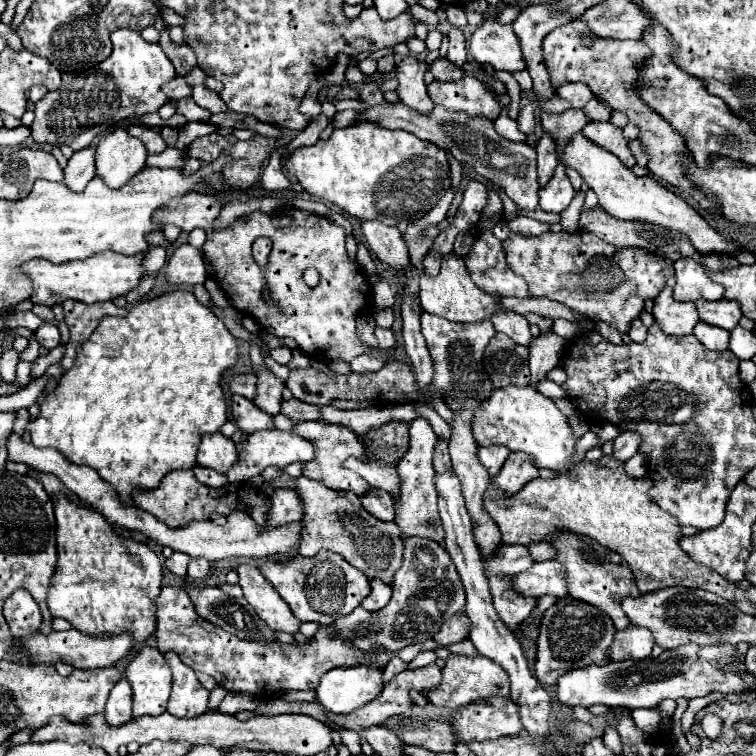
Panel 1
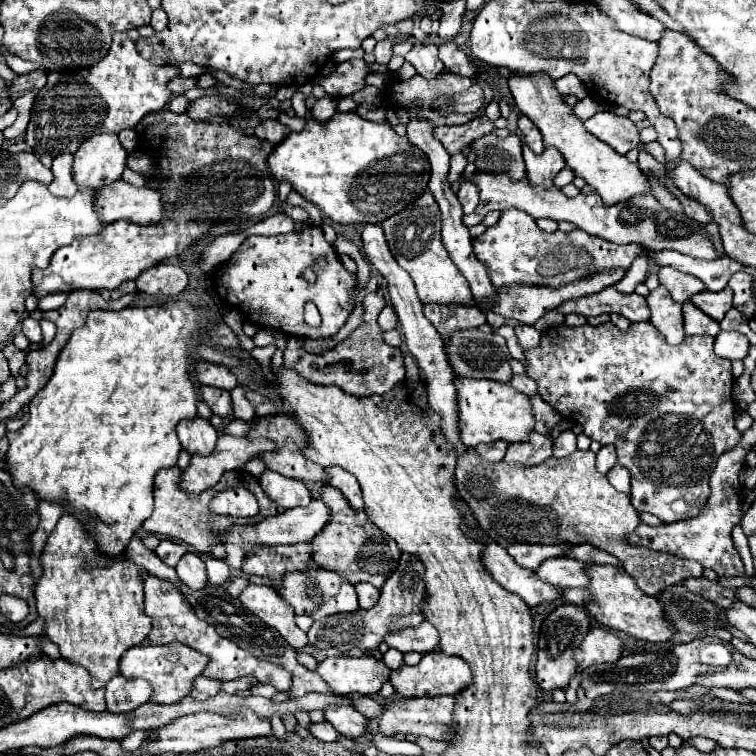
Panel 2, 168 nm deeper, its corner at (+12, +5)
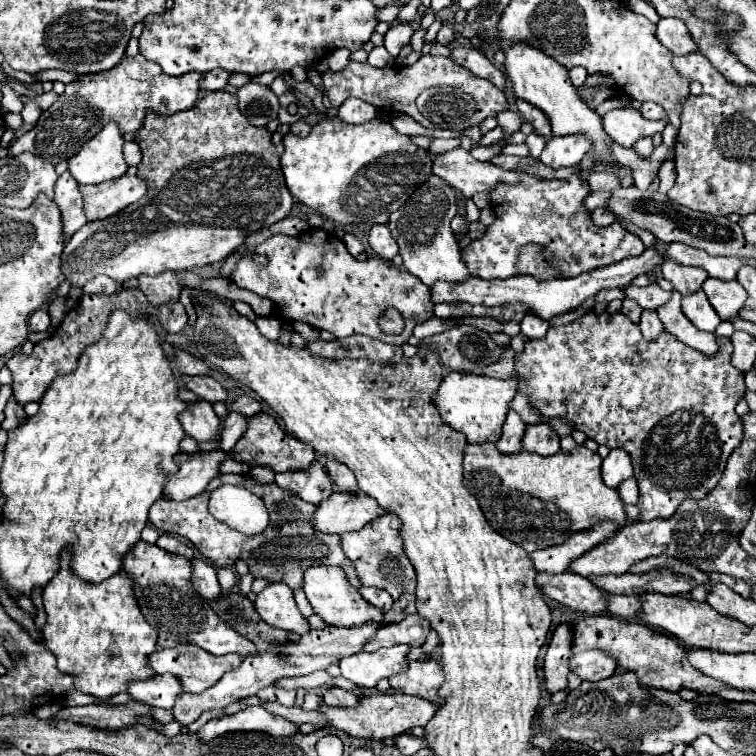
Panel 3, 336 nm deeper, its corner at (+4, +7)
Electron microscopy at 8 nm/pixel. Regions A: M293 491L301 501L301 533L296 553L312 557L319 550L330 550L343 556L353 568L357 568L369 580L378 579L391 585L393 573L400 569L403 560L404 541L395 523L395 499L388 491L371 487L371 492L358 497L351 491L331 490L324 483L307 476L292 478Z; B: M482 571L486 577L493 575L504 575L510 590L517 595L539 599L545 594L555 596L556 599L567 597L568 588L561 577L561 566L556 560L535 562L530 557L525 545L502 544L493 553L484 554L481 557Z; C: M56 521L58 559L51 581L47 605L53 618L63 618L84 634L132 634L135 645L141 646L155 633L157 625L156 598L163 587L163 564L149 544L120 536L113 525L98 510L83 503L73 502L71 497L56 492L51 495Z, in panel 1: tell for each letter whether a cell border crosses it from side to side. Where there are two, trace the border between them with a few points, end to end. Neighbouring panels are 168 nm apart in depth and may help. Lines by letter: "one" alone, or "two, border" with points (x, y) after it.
A: two, border (360, 497), (361, 504), (378, 519), (394, 521)
B: two, border (535, 562), (521, 571), (507, 579)
C: one

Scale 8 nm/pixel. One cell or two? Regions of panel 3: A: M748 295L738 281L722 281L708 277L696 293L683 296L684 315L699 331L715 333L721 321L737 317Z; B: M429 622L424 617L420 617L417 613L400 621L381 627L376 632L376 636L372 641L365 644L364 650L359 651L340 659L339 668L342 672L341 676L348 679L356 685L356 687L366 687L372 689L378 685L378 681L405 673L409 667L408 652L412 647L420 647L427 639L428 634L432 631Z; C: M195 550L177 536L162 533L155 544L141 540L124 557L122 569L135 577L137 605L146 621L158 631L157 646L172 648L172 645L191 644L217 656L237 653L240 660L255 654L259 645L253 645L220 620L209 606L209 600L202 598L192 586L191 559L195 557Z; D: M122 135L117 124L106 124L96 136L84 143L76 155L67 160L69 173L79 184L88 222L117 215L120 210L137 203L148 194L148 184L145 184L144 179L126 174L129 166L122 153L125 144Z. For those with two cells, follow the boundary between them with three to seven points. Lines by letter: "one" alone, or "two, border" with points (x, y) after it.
A: two, border (702, 288), (701, 290), (711, 307), (723, 320)
B: two, border (409, 648), (403, 643), (398, 643), (371, 651), (364, 650)
C: two, border (155, 543), (157, 546), (183, 556), (190, 561)
D: two, border (125, 174), (96, 184), (79, 185)

